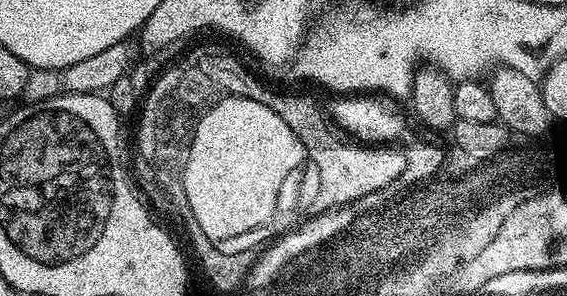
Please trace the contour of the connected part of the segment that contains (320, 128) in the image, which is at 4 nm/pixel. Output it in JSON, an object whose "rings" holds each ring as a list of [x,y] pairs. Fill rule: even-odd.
{"rings":[[[215,53],[209,57],[201,57],[199,64],[215,72],[222,88],[239,94],[249,94],[264,106],[275,111],[279,119],[295,131],[299,143],[303,143],[308,164],[317,172],[317,194],[313,197],[314,214],[325,213],[348,205],[381,187],[394,182],[403,174],[406,163],[405,154],[397,147],[374,147],[362,145],[338,131],[332,120],[309,97],[300,97],[297,93],[276,93],[268,89],[243,62],[237,57]],[[322,113],[322,114],[321,114]]]}

